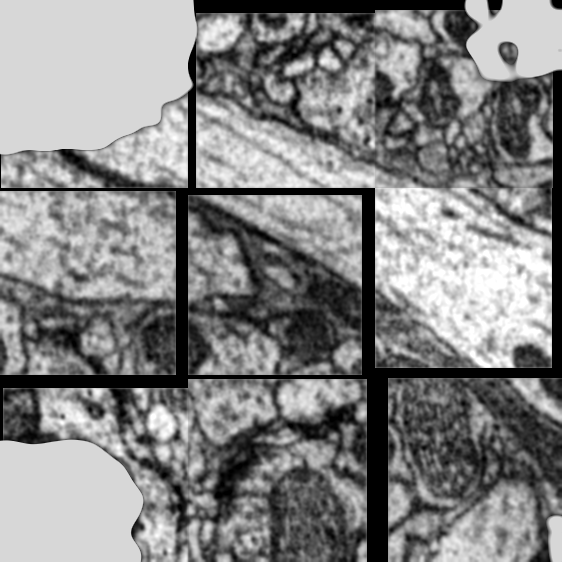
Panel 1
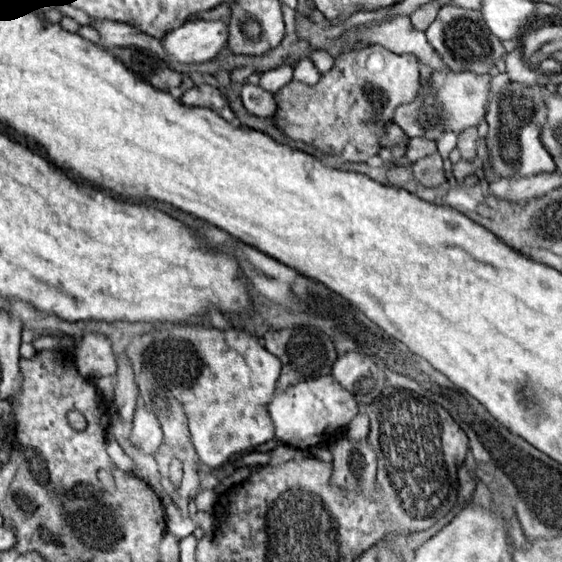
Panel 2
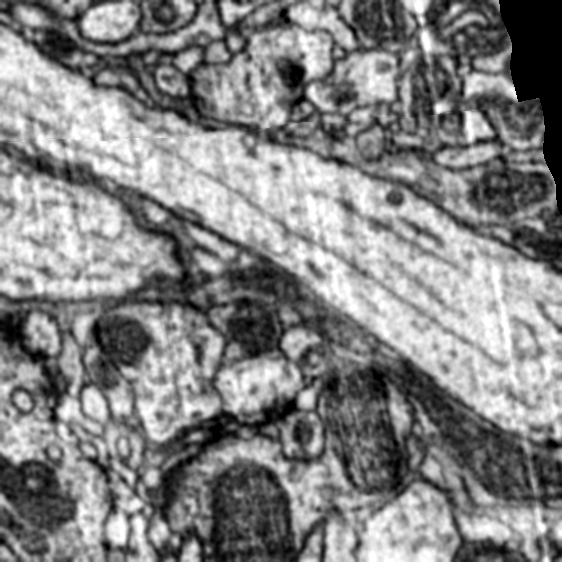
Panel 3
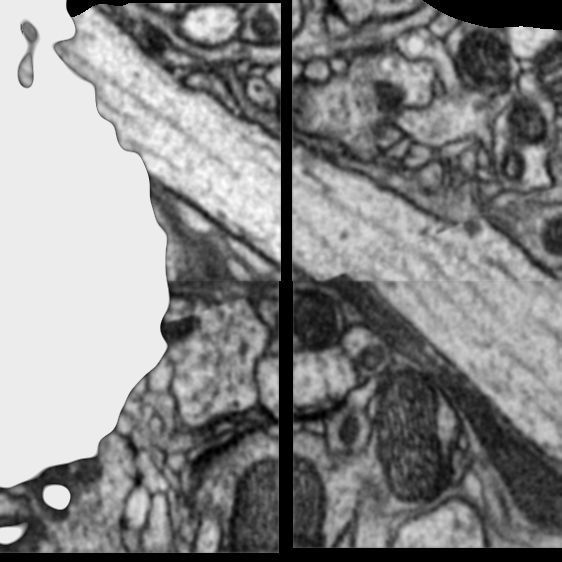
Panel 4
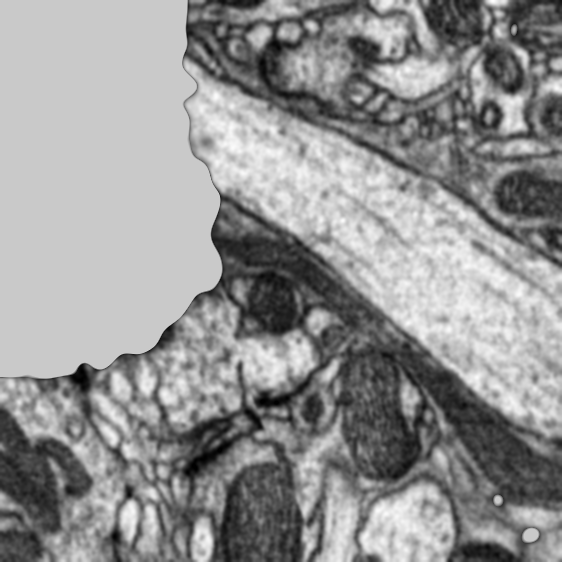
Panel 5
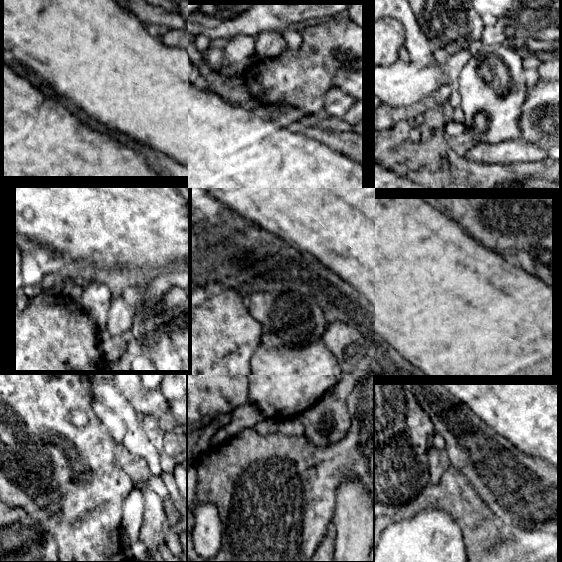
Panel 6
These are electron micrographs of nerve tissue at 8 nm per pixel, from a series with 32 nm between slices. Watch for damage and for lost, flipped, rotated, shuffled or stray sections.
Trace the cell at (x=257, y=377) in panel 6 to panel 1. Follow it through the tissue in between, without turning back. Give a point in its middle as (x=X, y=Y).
(x=315, y=396)

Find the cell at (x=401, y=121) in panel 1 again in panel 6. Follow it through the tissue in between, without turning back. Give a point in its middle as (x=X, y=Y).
(x=337, y=104)

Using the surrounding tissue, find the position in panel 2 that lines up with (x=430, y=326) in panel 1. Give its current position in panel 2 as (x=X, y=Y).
(x=427, y=357)

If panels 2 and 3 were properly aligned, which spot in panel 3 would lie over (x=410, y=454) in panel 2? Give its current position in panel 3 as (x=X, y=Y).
(x=358, y=428)

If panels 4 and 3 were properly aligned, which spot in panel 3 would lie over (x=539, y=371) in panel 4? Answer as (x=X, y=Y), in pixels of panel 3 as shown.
(x=483, y=344)

